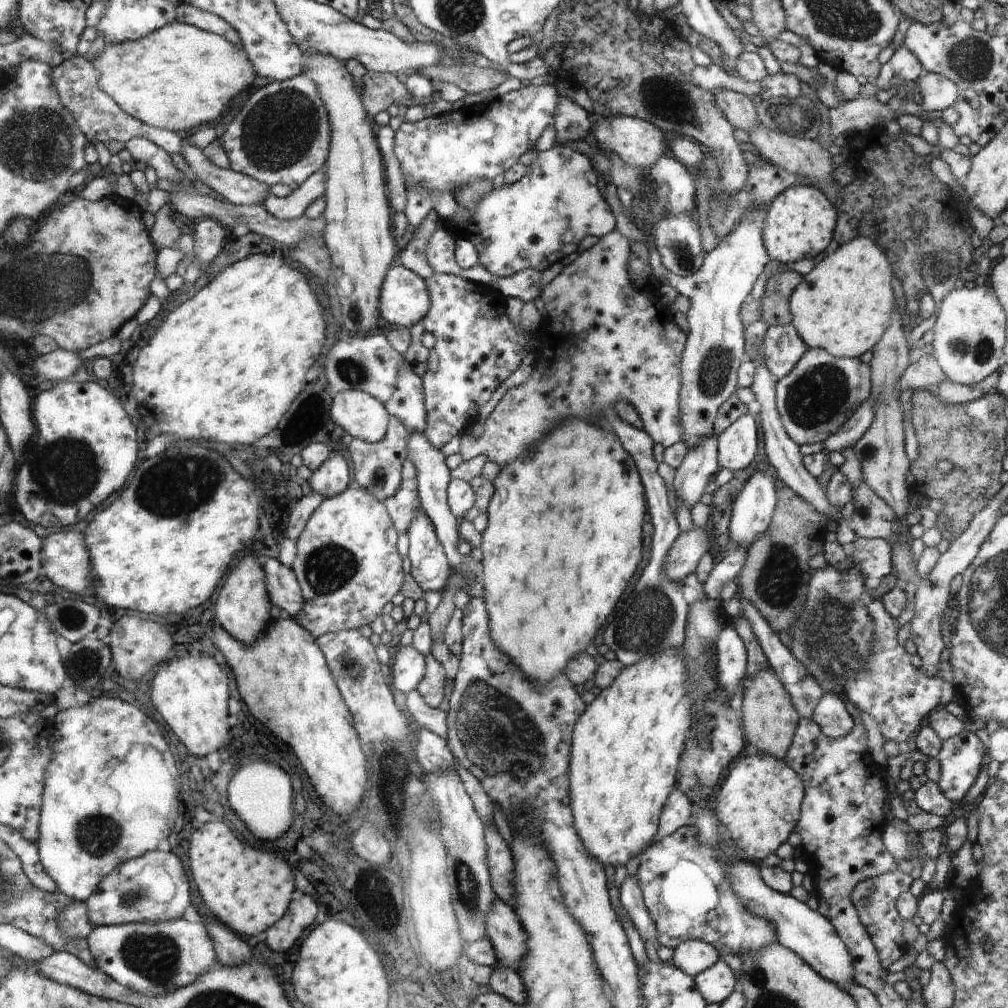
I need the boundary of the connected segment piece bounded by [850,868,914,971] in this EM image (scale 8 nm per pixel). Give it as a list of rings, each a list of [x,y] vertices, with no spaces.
[[[896,868],[892,872],[858,882],[850,892],[850,900],[858,912],[861,924],[866,931],[870,930],[870,934],[874,934],[874,942],[878,942],[878,950],[882,950],[882,962],[886,962],[887,971],[888,967],[902,958],[908,950],[908,945],[904,941],[904,922],[896,908],[896,900],[900,894],[910,891],[913,881],[910,874]]]

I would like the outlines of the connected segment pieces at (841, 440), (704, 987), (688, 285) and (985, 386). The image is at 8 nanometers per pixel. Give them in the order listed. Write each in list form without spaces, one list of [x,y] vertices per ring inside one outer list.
[[[872,397],[869,402],[862,402],[861,410],[858,410],[849,418],[845,428],[838,430],[838,433],[822,444],[823,450],[827,454],[831,452],[841,453],[844,448],[854,447],[854,444],[870,430],[872,422],[874,422],[874,414],[876,414],[874,404],[876,404],[876,400],[872,400]]]
[[[723,960],[710,966],[710,969],[704,970],[693,980],[708,1005],[724,1003],[733,995],[734,988],[736,988],[736,978]]]
[[[752,208],[750,214],[742,218],[741,224],[707,254],[700,270],[694,274],[680,277],[666,269],[662,276],[665,284],[676,288],[678,295],[688,298],[691,305],[687,313],[689,341],[681,364],[682,442],[688,444],[688,450],[696,448],[690,446],[696,436],[706,434],[712,428],[712,420],[720,404],[736,390],[738,366],[747,359],[746,326],[742,326],[741,310],[764,266],[771,260],[764,242],[764,225],[768,217],[766,208]]]
[[[996,370],[979,385],[962,385],[956,382],[942,382],[940,386],[931,386],[932,394],[940,398],[942,402],[953,404],[969,404],[987,393],[997,393],[1000,370]]]

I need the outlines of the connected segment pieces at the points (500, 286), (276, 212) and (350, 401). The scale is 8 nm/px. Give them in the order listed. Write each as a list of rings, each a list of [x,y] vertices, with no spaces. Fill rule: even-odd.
[[[522,270],[504,278],[494,278],[494,289],[504,297],[519,298],[522,302],[535,301],[541,297],[539,282],[542,274],[536,270]]]
[[[323,167],[286,197],[279,198],[270,193],[264,198],[263,208],[278,220],[298,220],[317,198],[324,196],[325,189],[326,169]]]
[[[360,390],[333,393],[330,414],[334,424],[341,426],[354,439],[376,443],[388,433],[390,415],[376,396]]]

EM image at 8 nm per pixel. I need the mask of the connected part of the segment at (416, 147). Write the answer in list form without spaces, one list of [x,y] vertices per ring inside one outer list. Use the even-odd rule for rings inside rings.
[[[522,85],[519,90],[504,94],[499,99],[474,106],[459,105],[457,109],[420,122],[403,122],[395,132],[394,154],[400,163],[406,189],[408,186],[424,186],[430,190],[435,206],[444,192],[458,194],[458,190],[465,189],[471,181],[494,180],[498,175],[508,172],[512,164],[522,162],[522,157],[534,150],[534,144],[537,144],[544,129],[554,123],[558,98],[555,86]]]

